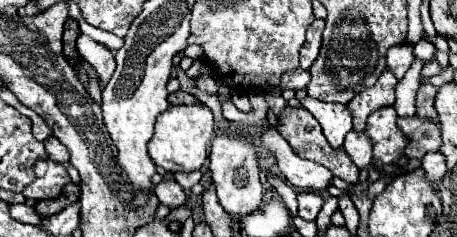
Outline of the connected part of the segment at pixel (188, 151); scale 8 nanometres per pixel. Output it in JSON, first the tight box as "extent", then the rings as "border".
{"extent":[149,104,215,172],"border":[[[205,104],[169,106],[163,114],[159,114],[155,122],[155,134],[149,140],[149,158],[167,172],[199,170],[207,160],[207,152],[213,136],[215,136],[213,112]]]}

